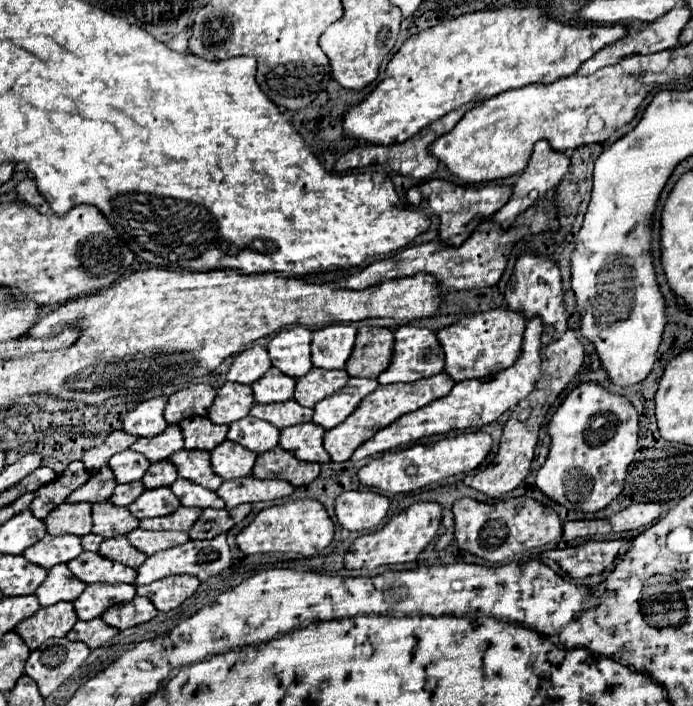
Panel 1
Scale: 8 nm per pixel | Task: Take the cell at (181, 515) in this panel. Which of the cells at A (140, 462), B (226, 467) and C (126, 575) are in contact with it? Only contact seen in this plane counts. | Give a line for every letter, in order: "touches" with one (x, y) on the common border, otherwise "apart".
A: apart
B: apart
C: apart

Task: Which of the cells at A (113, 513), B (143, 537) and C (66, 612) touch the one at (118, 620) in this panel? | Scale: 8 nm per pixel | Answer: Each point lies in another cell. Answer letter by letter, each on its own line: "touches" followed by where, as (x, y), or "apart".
A: apart
B: apart
C: apart

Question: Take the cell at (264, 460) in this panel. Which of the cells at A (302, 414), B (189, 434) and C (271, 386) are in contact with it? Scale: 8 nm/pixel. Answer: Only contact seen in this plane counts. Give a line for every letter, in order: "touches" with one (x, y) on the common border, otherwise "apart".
A: apart
B: apart
C: apart

